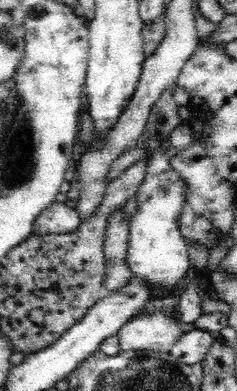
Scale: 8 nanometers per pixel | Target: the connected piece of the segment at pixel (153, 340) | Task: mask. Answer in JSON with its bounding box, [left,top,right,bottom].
[116,311,184,353]

